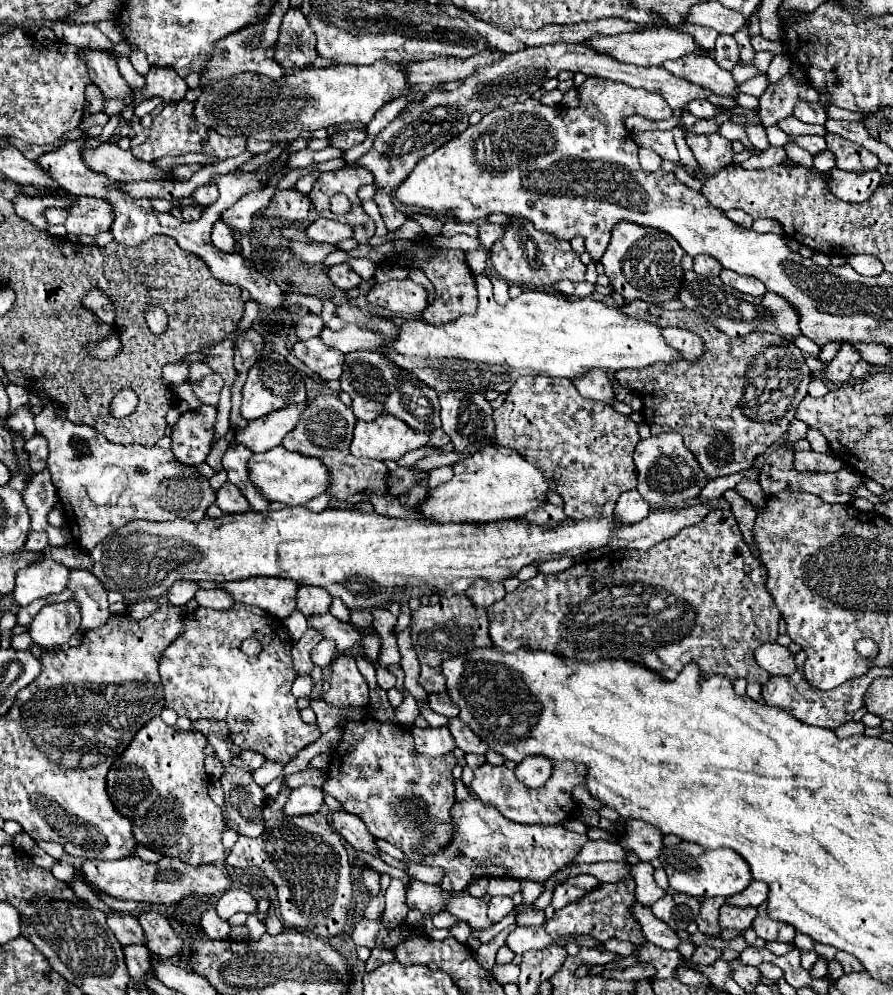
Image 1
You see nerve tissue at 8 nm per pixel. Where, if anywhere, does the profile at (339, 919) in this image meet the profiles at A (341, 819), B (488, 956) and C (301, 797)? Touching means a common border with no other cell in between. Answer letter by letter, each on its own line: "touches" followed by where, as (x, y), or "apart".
A: touches (337, 831)
B: apart
C: touches (293, 816)

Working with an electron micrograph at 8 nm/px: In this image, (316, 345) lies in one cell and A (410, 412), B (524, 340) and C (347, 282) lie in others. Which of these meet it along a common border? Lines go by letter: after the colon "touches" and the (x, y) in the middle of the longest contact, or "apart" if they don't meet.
A: touches (341, 370)
B: touches (332, 347)
C: apart

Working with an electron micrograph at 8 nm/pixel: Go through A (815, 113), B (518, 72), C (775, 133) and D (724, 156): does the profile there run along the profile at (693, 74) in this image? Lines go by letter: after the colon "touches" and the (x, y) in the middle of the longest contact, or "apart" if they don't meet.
A: apart
B: touches (686, 79)
C: apart
D: apart

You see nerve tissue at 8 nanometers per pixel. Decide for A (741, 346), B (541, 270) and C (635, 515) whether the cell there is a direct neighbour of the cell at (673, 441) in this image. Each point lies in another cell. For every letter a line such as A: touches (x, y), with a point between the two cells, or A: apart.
A: touches (687, 448)
B: apart
C: touches (643, 498)

